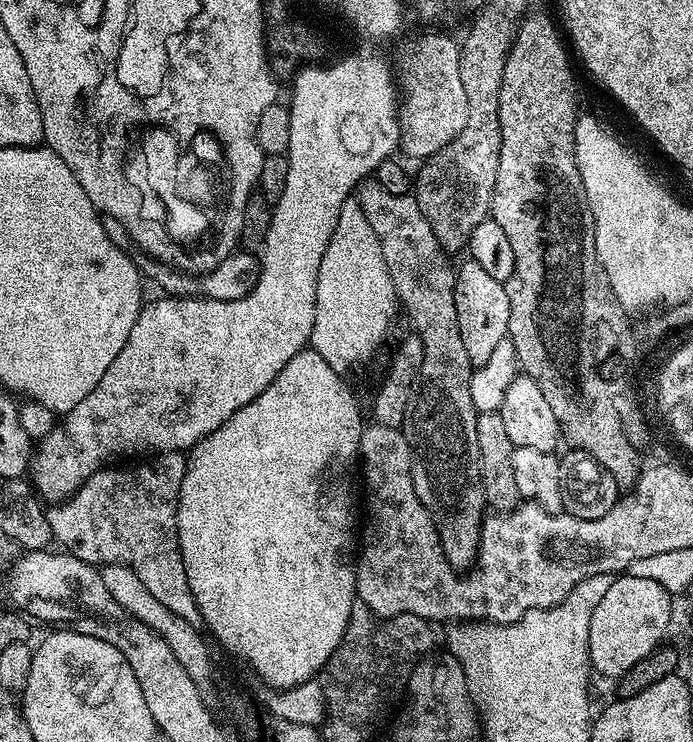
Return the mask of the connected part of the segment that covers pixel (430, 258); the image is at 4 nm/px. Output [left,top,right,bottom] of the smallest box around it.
[358,178,486,570]

